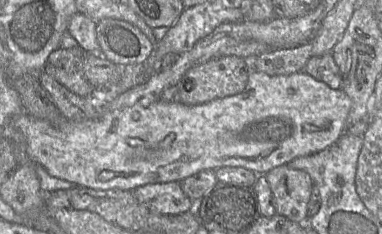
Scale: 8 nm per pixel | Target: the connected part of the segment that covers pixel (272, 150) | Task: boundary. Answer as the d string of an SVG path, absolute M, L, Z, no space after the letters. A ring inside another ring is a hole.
M304 71L289 75L270 76L264 72L250 73L247 85L243 92L225 98L215 99L199 105L185 105L180 102L166 103L158 100L149 106L133 106L120 110L107 110L103 108L102 114L94 119L72 121L64 119L63 122L51 123L37 119L27 113L16 118L16 128L22 132L26 139L26 153L30 161L43 166L49 175L76 185L95 190L119 189L134 191L148 185L168 182L181 182L203 170L217 170L223 167L243 167L257 174L266 174L273 168L286 165L295 158L320 152L334 144L345 132L347 117L351 109L351 99L341 89L332 89L324 82L318 81Z

